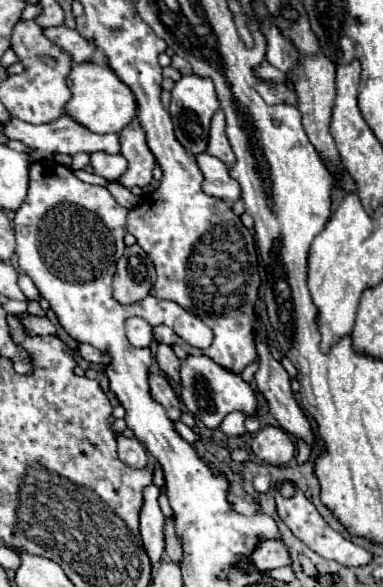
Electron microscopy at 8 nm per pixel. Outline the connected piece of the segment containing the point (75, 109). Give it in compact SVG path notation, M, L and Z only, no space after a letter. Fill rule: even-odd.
M93 62L75 64L67 76L67 84L73 90L73 96L65 104L65 114L71 116L77 124L85 126L87 130L95 134L121 132L135 118L135 98L109 66L99 66Z

